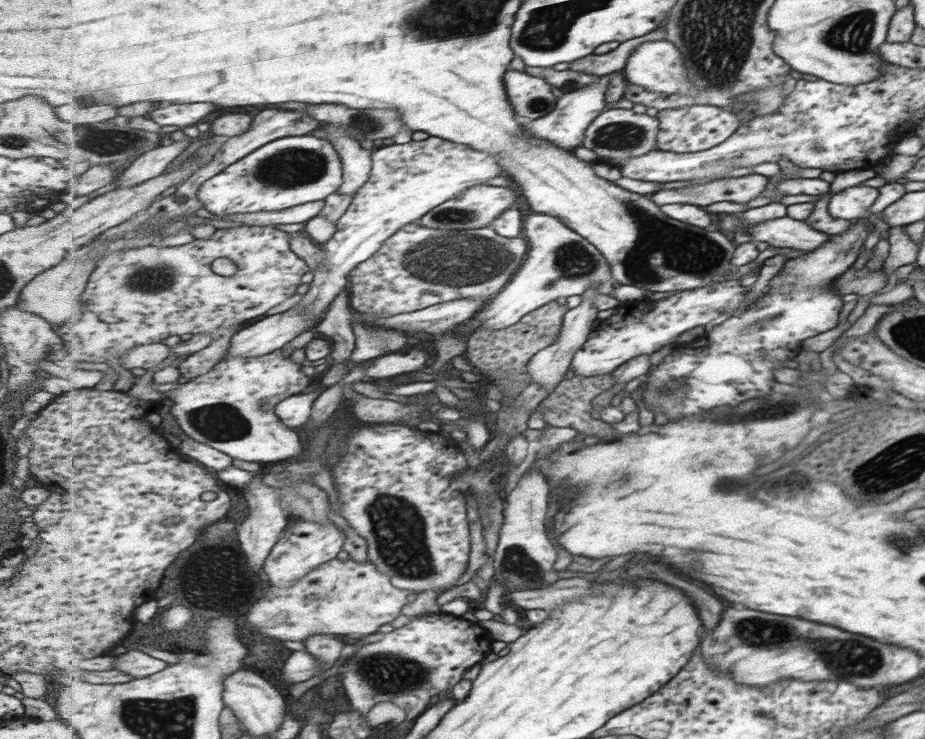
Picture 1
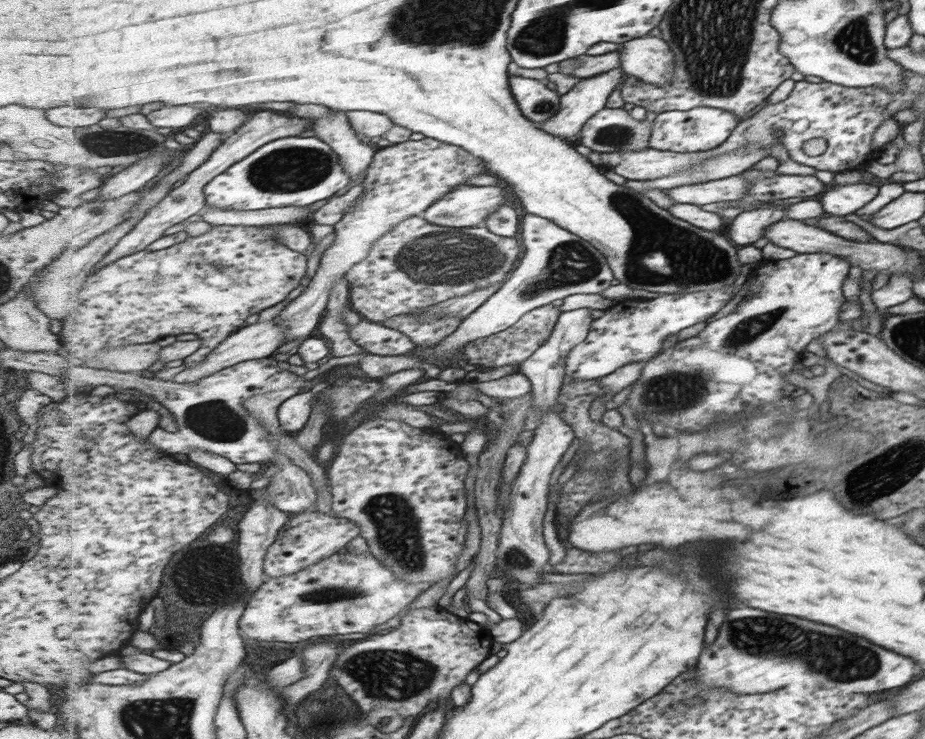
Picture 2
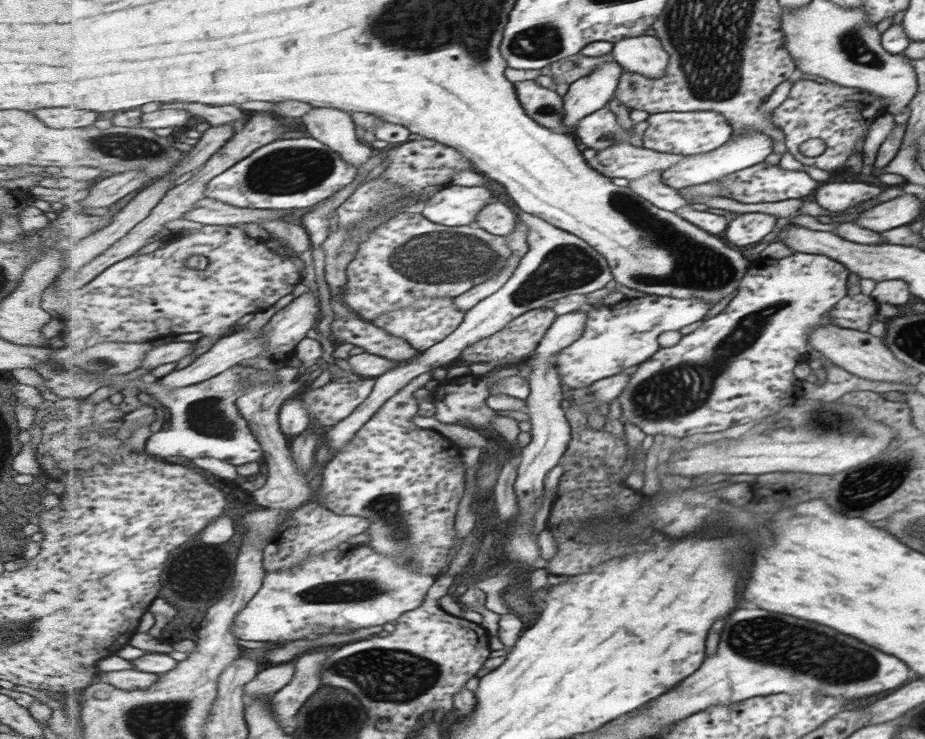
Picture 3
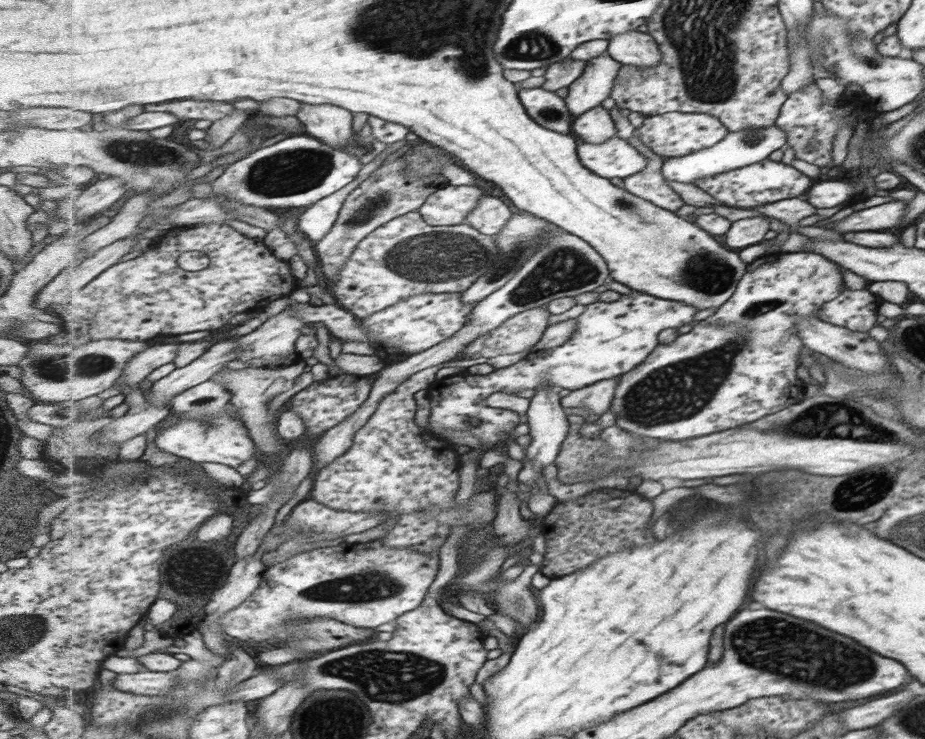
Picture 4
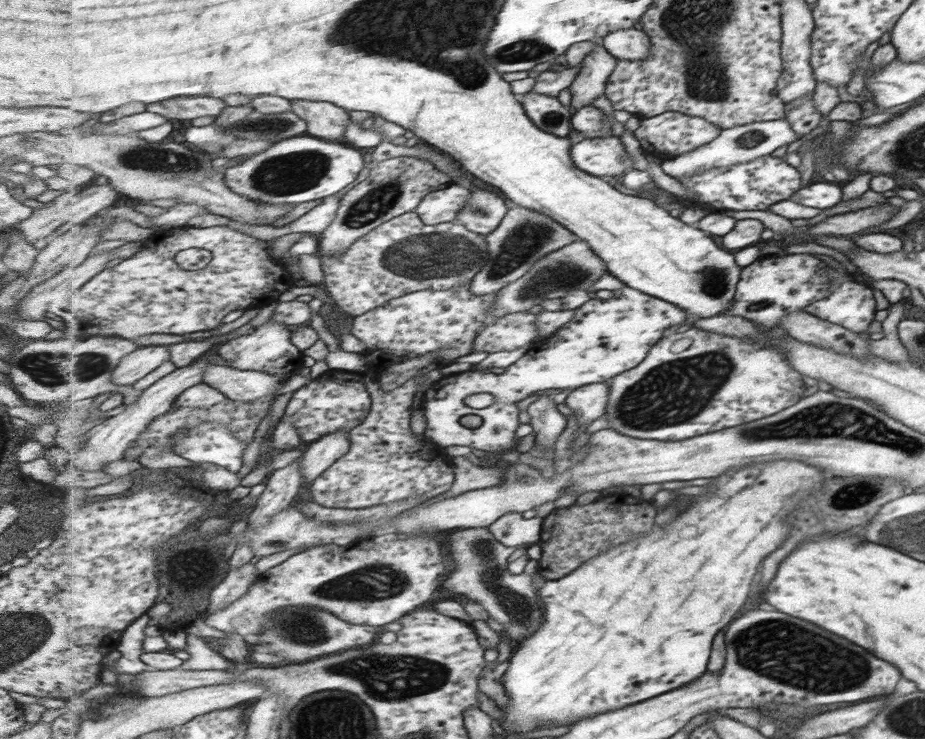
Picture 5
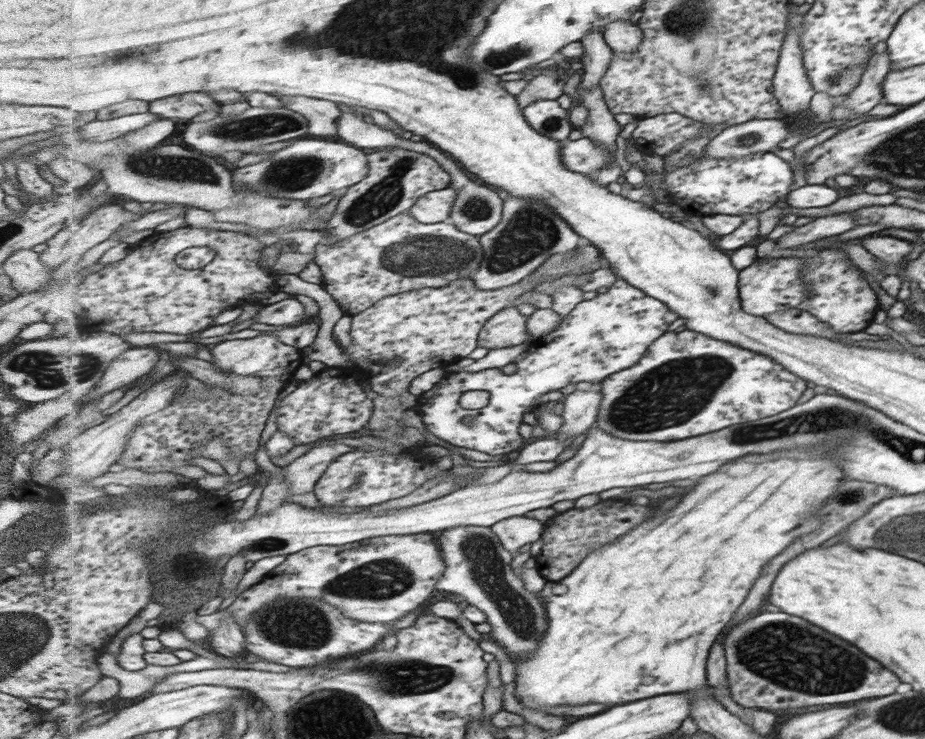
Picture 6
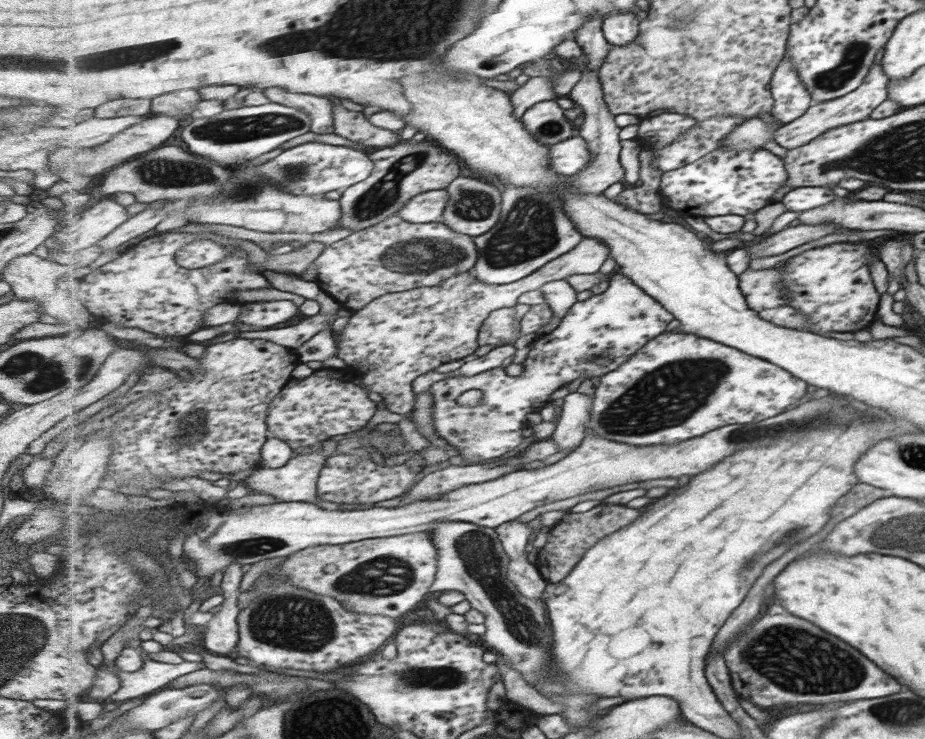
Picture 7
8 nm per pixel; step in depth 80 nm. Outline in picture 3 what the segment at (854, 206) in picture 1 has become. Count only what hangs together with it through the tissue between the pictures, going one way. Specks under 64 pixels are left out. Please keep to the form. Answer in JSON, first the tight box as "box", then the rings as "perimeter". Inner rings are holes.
{"box":[812,181,881,212],"perimeter":[[[827,181],[827,184],[820,183],[818,188],[819,190],[813,192],[812,202],[831,212],[843,212],[865,200],[875,198],[881,192],[877,186],[869,186],[869,184],[861,184],[861,182]]]}

